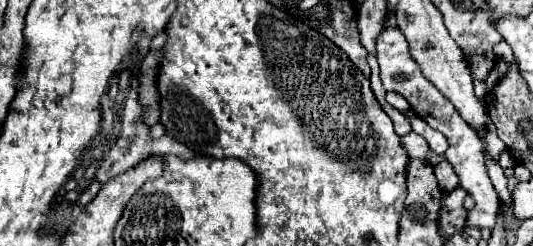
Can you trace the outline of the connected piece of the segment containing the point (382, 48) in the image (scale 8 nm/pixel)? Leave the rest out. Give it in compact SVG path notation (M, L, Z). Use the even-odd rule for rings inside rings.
M398 27L394 29L386 29L378 39L376 39L376 49L378 49L378 65L380 65L380 79L386 91L396 91L400 95L406 97L406 101L410 103L410 107L416 111L418 117L422 117L430 127L438 129L440 133L444 133L450 141L448 153L444 155L456 175L460 177L460 187L464 187L476 201L474 209L468 211L466 221L474 227L488 227L492 229L492 225L496 225L500 213L502 213L502 201L498 199L498 193L486 173L486 157L484 157L484 143L482 139L476 135L474 129L468 129L468 125L464 125L464 121L460 121L460 115L456 113L454 105L428 81L422 77L416 61L412 61L410 53L408 53L408 45L404 35L400 33Z

